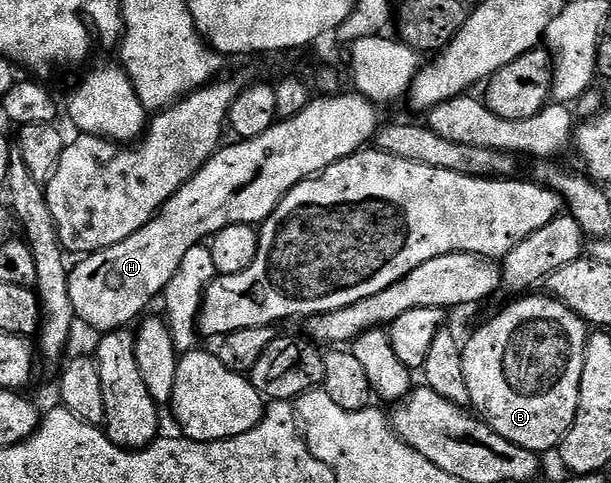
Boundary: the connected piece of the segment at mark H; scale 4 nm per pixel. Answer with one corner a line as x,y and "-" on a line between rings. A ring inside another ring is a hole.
356,92
317,96
299,116
274,122
263,136
222,145
139,232
111,248
82,257
78,261
81,263
70,269
69,291
74,315
96,332
119,330
136,323
148,311
145,309
153,298
164,295
183,256
191,248
212,239
223,228
265,222
291,188
372,143
379,129
377,110
374,103

